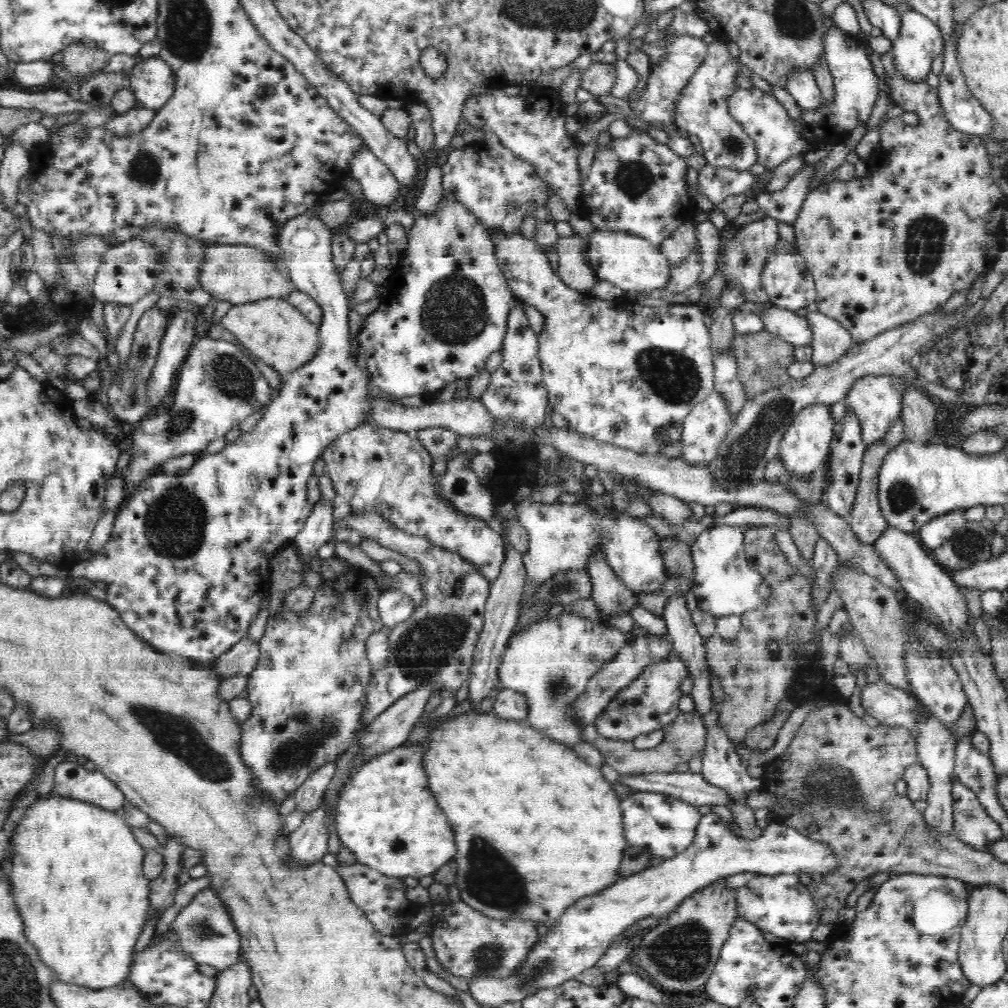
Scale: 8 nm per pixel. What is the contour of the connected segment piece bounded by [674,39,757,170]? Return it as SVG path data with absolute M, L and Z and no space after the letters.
M715 39L708 45L708 54L702 66L680 98L676 100L676 127L683 133L698 136L706 162L721 169L748 170L757 162L756 145L741 126L729 115L728 100L733 96L740 75L739 62L727 52L724 44Z

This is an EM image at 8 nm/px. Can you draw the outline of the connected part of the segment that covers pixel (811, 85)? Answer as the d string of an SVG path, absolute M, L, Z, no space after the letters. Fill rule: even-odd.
M794 70L788 78L787 90L796 100L800 109L817 110L822 102L815 74L812 74L810 70Z

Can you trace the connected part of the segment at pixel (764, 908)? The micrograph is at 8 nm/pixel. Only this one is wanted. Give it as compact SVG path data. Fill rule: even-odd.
M757 874L746 886L737 888L737 904L739 918L754 920L763 924L772 922L772 934L804 942L812 940L812 932L818 926L820 913L816 909L813 895L795 874L760 875Z

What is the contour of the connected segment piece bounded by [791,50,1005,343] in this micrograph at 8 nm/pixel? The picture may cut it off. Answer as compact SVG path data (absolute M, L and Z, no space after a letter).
M892 50L889 54L882 56L886 74L890 77L890 89L892 99L896 105L904 112L912 112L918 116L920 122L918 126L906 126L897 118L890 118L882 124L879 135L879 144L877 146L881 157L882 166L877 171L871 172L865 178L853 178L849 182L830 182L830 184L821 184L815 190L810 190L806 200L801 204L796 220L791 224L795 232L795 246L804 257L805 264L808 267L816 287L816 304L819 311L834 320L837 320L844 329L850 332L855 343L875 338L886 330L895 329L896 326L904 326L907 322L915 321L918 317L928 316L934 313L940 304L944 304L950 298L950 292L962 292L972 286L978 274L986 275L986 272L994 266L998 260L998 253L1004 247L1004 233L1002 230L1003 216L998 212L998 208L1004 204L1005 197L1003 191L996 185L992 177L992 165L990 165L990 154L986 149L986 144L980 139L980 135L970 135L955 130L950 122L947 122L937 88L928 86L927 82L912 82L900 76L896 70L896 63L892 57Z

